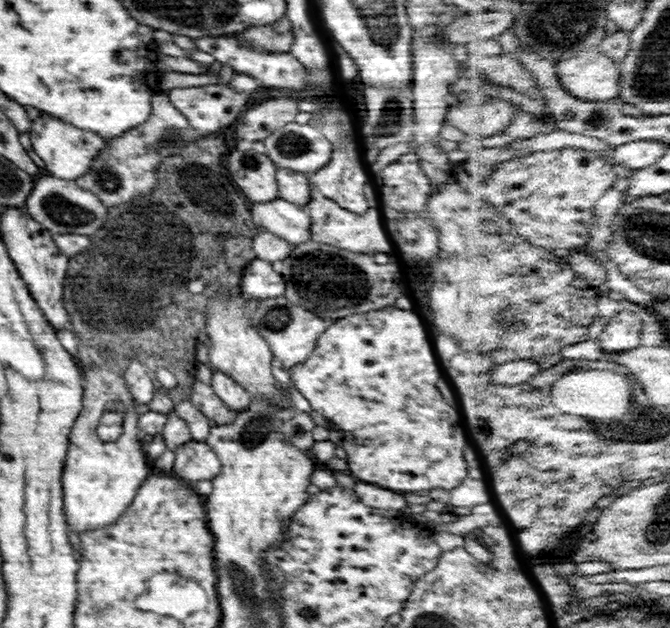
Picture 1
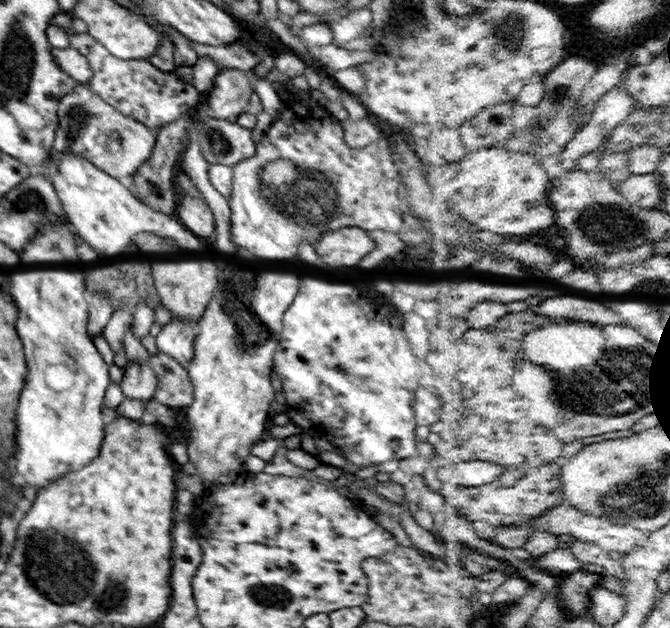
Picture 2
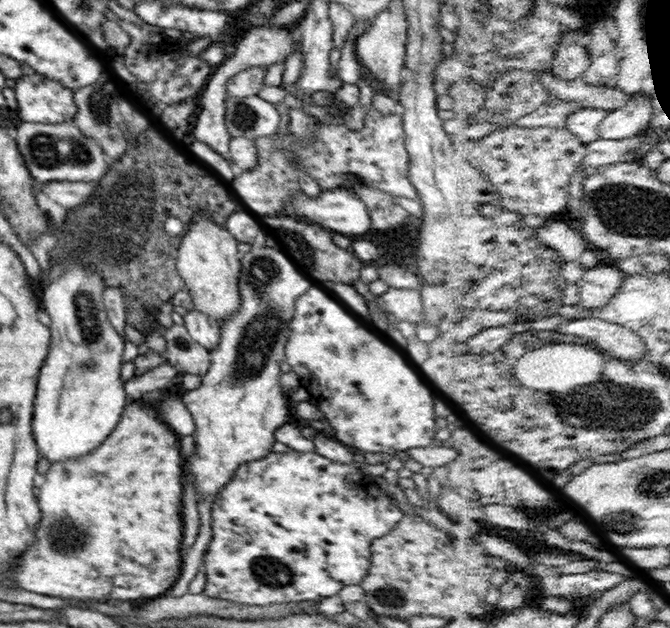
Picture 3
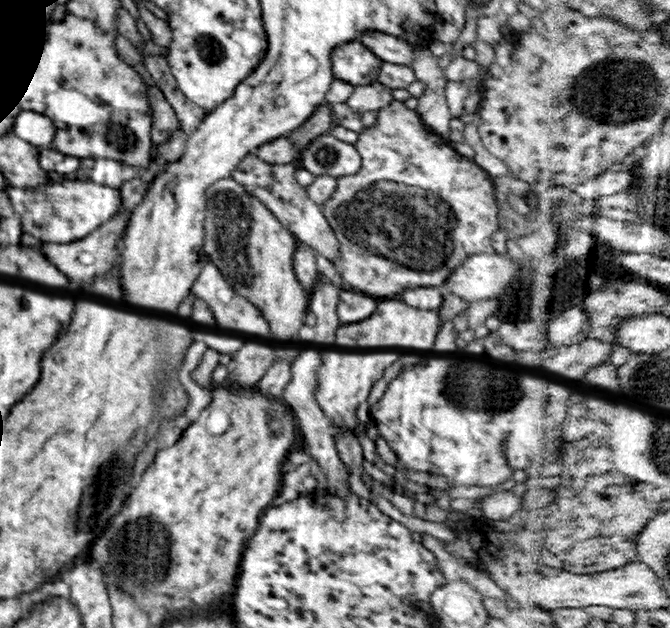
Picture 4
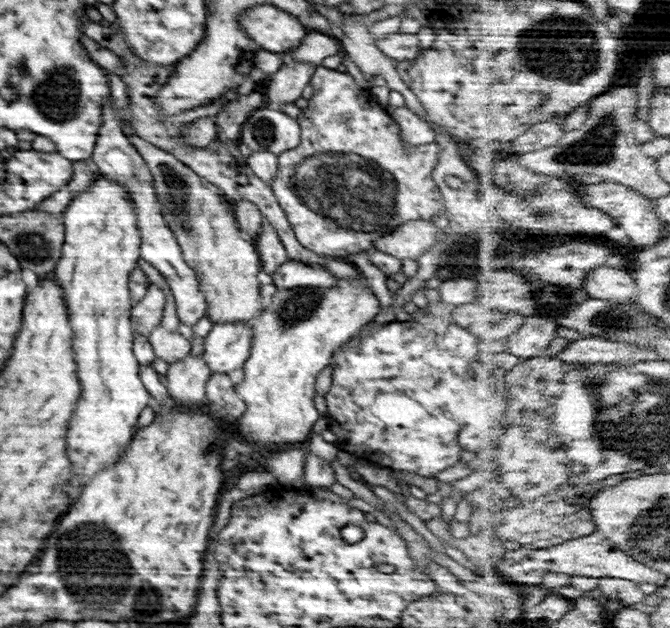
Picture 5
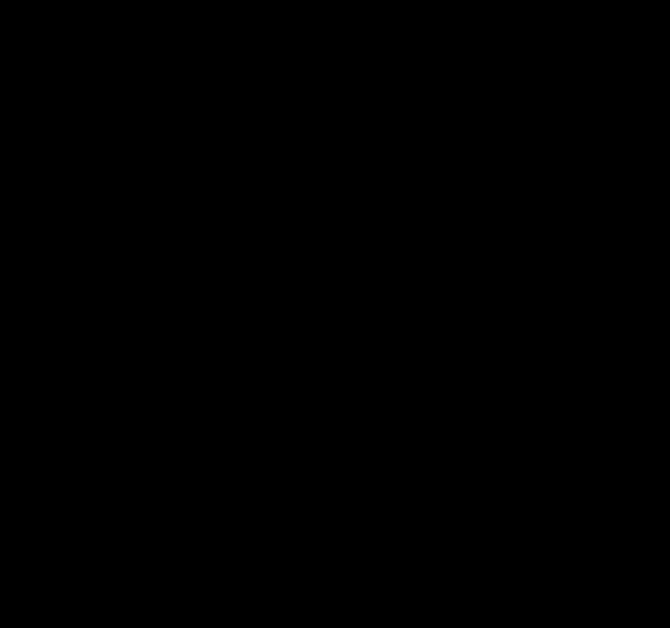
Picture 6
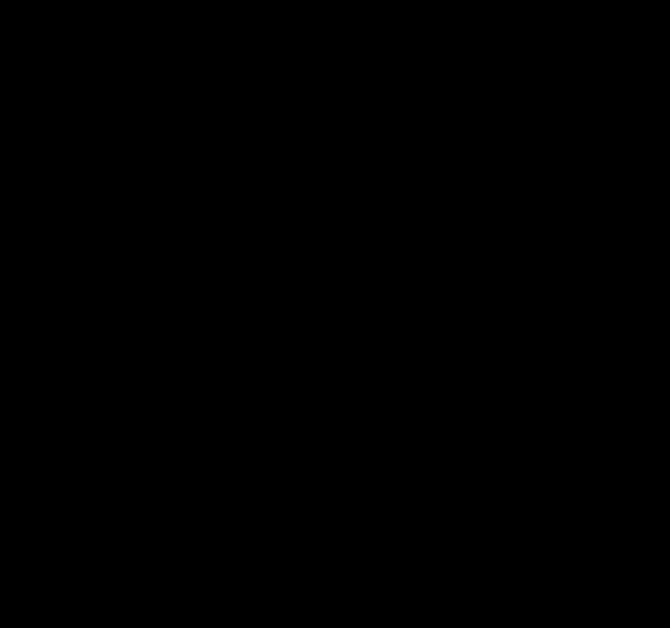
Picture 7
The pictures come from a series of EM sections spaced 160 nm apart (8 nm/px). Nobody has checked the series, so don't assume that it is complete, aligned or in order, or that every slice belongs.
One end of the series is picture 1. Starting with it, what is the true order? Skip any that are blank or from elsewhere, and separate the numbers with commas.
1, 3, 2, 5, 4

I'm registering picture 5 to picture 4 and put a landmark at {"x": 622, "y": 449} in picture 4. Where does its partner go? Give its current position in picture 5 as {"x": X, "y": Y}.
{"x": 571, "y": 429}

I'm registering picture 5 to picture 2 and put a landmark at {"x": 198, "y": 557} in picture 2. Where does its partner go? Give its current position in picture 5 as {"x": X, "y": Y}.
{"x": 232, "y": 574}

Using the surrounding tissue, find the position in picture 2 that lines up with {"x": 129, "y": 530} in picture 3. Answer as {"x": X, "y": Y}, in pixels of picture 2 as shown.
{"x": 123, "y": 565}

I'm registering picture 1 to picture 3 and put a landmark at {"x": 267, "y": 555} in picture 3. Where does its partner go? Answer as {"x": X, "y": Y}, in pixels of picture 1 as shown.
{"x": 305, "y": 595}

